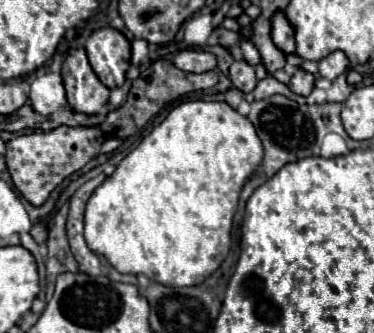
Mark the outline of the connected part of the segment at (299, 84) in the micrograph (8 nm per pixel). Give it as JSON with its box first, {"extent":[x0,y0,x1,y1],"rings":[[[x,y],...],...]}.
{"extent":[289,68,315,96],"rings":[[[297,68],[295,76],[291,78],[291,84],[289,88],[295,92],[295,94],[301,94],[301,96],[309,96],[311,90],[313,90],[313,82],[315,82],[315,76],[305,72],[303,68]]]}

